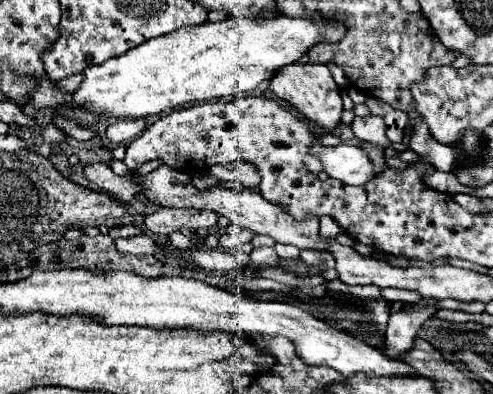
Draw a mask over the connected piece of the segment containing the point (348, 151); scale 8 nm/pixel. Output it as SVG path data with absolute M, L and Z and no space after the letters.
M315 139L309 147L309 155L315 155L321 161L323 171L329 177L335 177L347 185L363 185L375 177L373 163L361 147L343 143L337 147L329 147L323 145L321 139Z

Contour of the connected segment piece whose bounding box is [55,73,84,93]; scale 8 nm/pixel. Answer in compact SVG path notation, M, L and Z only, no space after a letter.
M79 73L79 74L64 78L61 81L55 82L55 86L59 90L73 93L79 87L83 79L84 79L83 74Z

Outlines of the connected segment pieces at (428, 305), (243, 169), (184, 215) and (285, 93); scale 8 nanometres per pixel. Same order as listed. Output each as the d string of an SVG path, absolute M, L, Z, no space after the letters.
M419 299L409 303L409 309L403 307L391 315L383 353L391 359L401 359L405 351L411 349L411 343L419 331L419 327L439 311L439 303L435 299Z
M235 161L229 165L213 165L207 169L207 173L217 181L239 181L251 189L255 189L261 183L261 177L255 165L249 165L245 161Z
M161 207L153 213L149 213L145 217L145 227L155 233L155 235L163 235L169 237L169 233L173 231L181 231L181 229L189 229L195 231L199 227L215 227L217 225L217 217L213 211L205 211L205 209L191 209L191 211L167 211L167 207Z
M293 63L291 67L285 67L283 71L275 73L275 77L271 79L271 91L279 99L291 103L305 119L313 121L317 127L325 131L333 131L341 123L341 113L343 113L341 93L331 77L331 71L325 65Z

